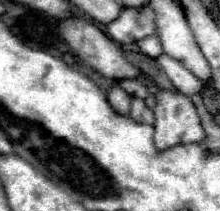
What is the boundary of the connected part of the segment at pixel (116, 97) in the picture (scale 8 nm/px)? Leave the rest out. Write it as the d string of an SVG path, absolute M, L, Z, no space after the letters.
M114 84L114 86L110 88L110 92L108 92L108 102L110 102L110 106L112 106L120 116L128 116L128 114L130 114L130 102L132 102L132 98L130 98L118 84Z

